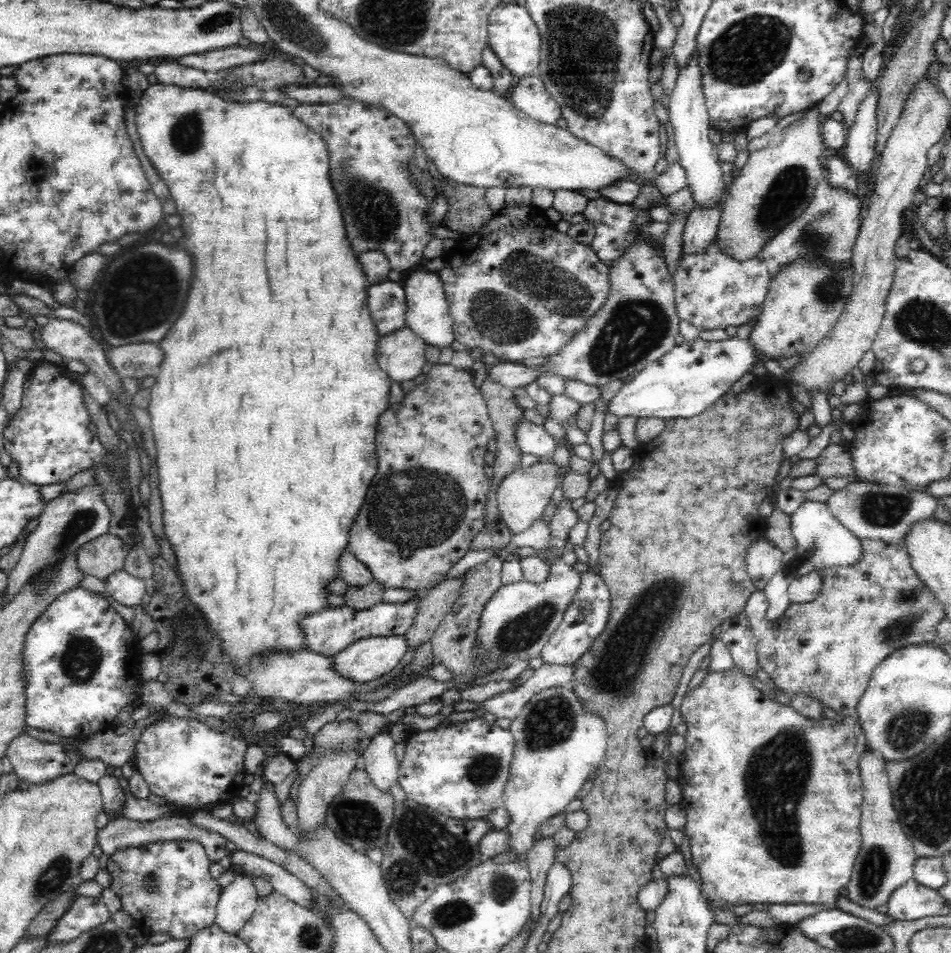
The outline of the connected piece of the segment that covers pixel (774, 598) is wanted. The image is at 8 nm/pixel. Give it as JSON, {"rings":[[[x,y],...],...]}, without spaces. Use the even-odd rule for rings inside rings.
{"rings":[[[807,499],[790,515],[790,521],[795,545],[790,552],[784,553],[782,566],[763,590],[767,598],[765,619],[770,621],[780,618],[782,612],[789,607],[787,588],[792,579],[818,567],[854,566],[860,562],[862,556],[860,539],[834,518],[826,503]]]}

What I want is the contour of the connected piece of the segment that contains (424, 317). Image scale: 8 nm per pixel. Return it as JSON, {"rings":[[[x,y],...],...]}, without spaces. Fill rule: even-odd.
{"rings":[[[418,268],[414,272],[405,273],[403,284],[405,290],[405,303],[407,311],[405,314],[406,326],[418,336],[421,336],[426,344],[444,348],[454,340],[453,322],[450,318],[449,304],[442,284],[439,272],[432,272],[426,268]]]}

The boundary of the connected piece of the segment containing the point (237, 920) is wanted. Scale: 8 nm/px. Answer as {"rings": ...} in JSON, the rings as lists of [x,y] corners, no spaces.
{"rings":[[[236,877],[234,882],[223,888],[216,908],[215,924],[225,932],[238,935],[251,918],[257,898],[252,877]]]}

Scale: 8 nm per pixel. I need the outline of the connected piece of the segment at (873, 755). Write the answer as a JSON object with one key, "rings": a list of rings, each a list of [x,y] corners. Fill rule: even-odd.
{"rings":[[[866,750],[860,758],[859,774],[862,777],[863,804],[861,808],[861,849],[846,883],[846,899],[856,906],[876,910],[890,900],[898,888],[913,878],[917,859],[914,846],[902,830],[893,807],[892,792],[886,774],[886,760],[877,751]]]}

